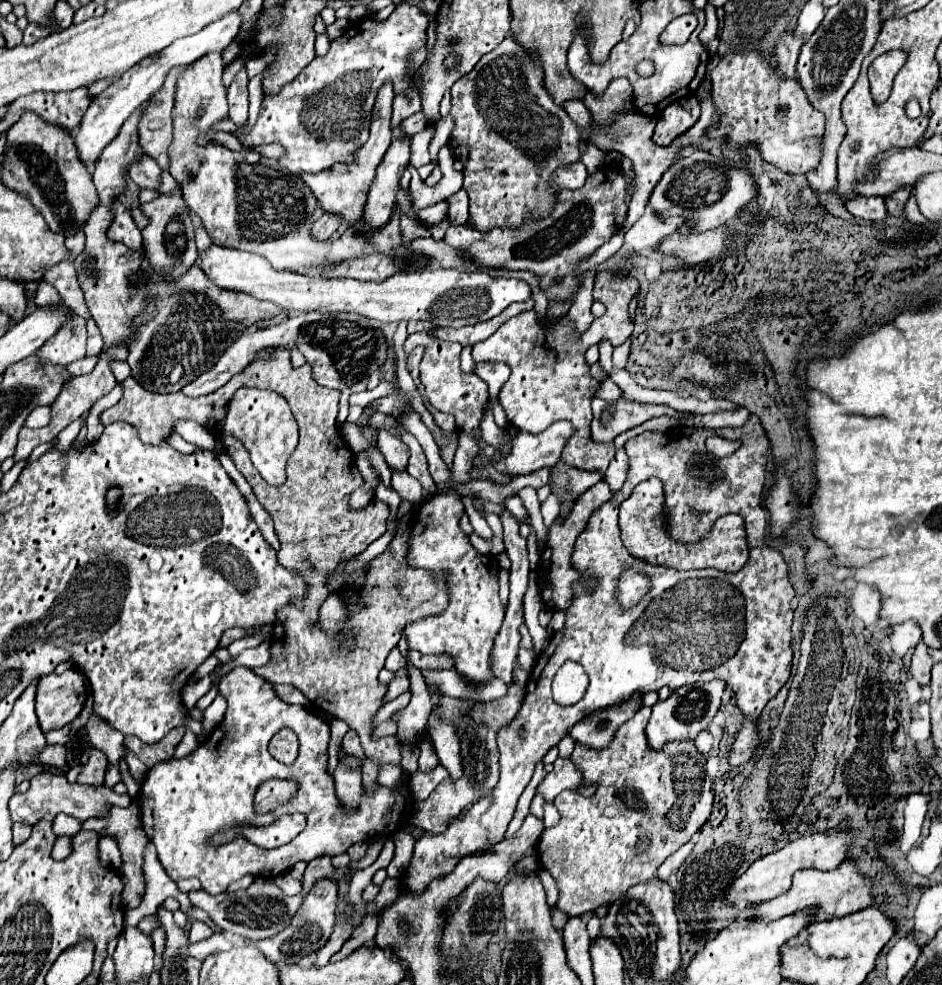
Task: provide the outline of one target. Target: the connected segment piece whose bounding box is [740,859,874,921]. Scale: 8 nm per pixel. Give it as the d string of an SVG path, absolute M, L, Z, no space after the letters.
M844 861L838 869L832 871L816 871L816 869L804 869L794 873L794 883L792 889L772 901L760 903L758 907L746 907L742 911L742 919L748 917L762 917L764 921L774 921L780 919L784 915L796 913L798 909L806 909L806 907L818 907L816 913L816 921L820 919L834 919L834 917L846 917L852 915L860 909L870 907L870 901L874 901L874 895L870 893L870 879L862 877L858 873L858 865L854 865L854 861Z

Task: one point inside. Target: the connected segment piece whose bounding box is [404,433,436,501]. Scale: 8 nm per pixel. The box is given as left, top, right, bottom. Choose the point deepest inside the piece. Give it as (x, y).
(417, 467)

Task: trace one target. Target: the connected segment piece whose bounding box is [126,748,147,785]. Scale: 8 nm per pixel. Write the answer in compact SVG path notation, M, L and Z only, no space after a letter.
M126 748L126 761L129 765L129 771L138 784L142 784L146 766L138 759L138 757L128 748Z

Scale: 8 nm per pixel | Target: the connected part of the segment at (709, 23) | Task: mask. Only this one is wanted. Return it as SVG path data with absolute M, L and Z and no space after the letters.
M707 4L704 11L706 15L706 25L700 33L699 39L704 47L706 47L706 50L710 54L714 54L717 52L720 43L720 37L717 35L719 21L714 6Z

